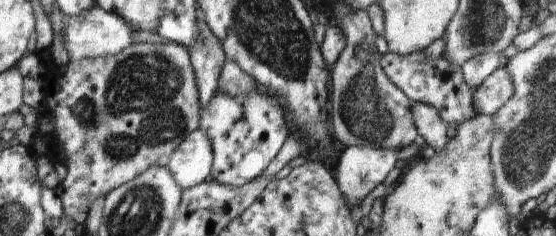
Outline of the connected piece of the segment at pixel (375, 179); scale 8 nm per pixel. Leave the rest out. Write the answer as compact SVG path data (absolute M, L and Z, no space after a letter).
M349 146L341 152L335 167L335 181L349 209L385 181L395 167L399 150Z

